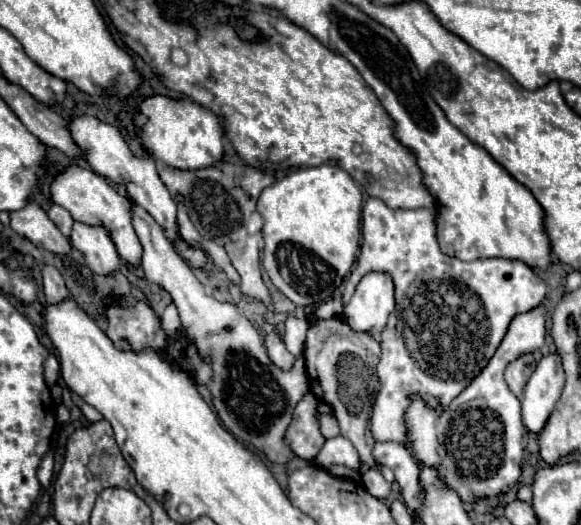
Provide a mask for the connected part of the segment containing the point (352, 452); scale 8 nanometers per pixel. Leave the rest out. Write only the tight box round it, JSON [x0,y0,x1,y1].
[315,436,361,470]

